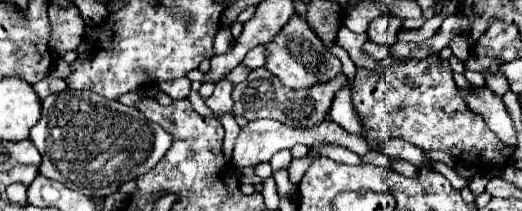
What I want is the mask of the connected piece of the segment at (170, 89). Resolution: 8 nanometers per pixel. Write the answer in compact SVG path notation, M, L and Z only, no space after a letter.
M175 78L175 80L165 80L157 88L161 92L165 92L167 96L171 96L173 100L179 100L179 98L187 98L189 96L191 82L189 82L189 78Z

